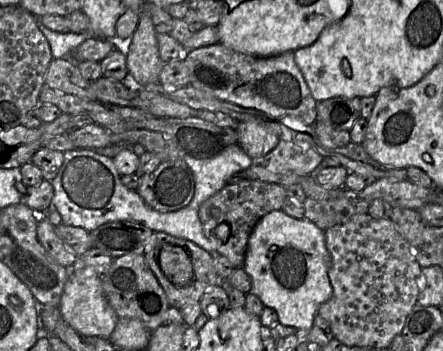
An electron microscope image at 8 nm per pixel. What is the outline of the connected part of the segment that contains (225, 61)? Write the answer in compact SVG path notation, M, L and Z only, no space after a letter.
M219 42L186 51L184 61L189 71L189 84L218 100L254 109L270 120L292 116L312 126L317 121L317 101L311 95L292 51L258 57L236 52Z

